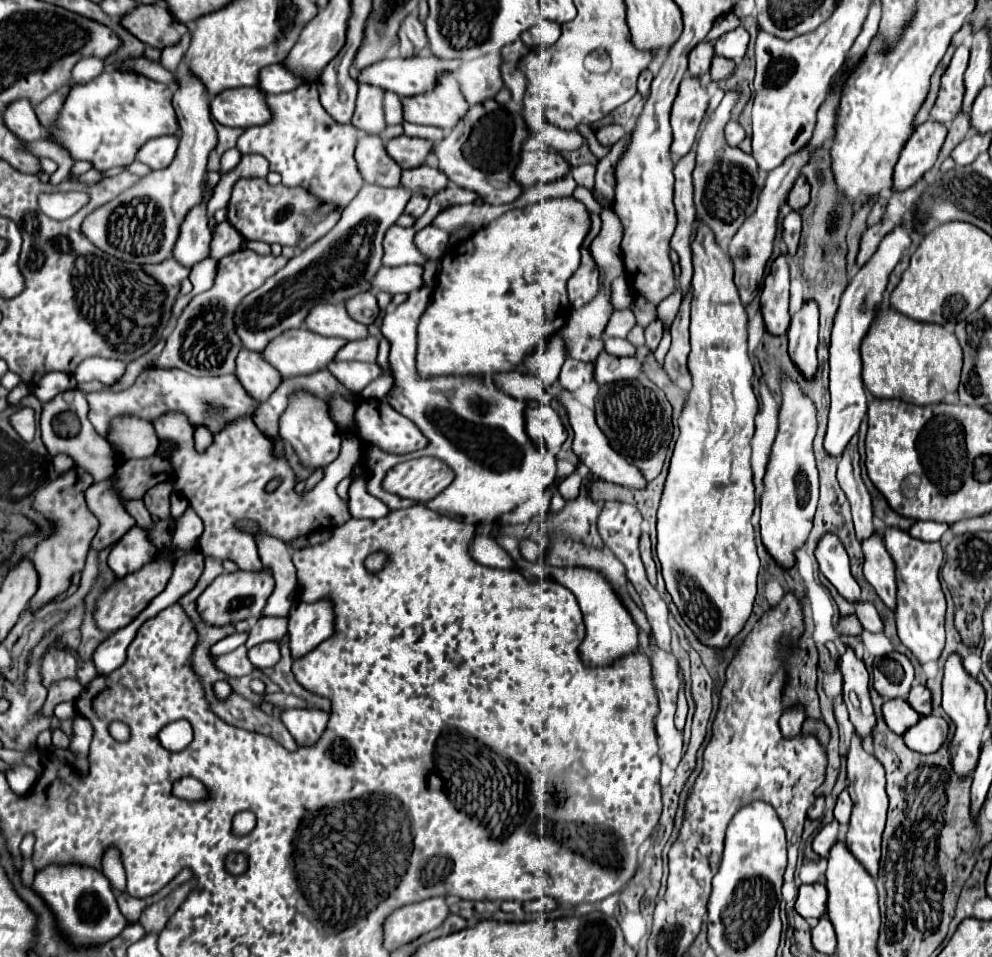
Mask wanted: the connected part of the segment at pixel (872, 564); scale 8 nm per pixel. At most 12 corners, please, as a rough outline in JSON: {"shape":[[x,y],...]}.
{"shape":[[879,534],[863,544],[865,578],[889,610],[897,606],[895,562]]}

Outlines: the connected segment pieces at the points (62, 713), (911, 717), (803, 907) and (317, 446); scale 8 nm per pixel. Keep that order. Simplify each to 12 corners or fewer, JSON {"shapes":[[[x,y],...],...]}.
{"shapes":[[[61,702],[53,714],[57,718],[73,718],[73,702]],[[907,700],[883,702],[885,724],[903,734],[917,720]],[[821,882],[801,884],[795,910],[811,920],[825,916]],[[297,394],[281,414],[279,436],[301,464],[327,466],[341,436],[325,406]]]}

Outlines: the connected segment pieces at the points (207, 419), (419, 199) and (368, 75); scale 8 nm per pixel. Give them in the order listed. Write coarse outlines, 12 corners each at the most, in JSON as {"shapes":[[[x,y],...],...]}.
{"shapes":[[[143,370],[125,390],[89,392],[89,420],[107,436],[125,412],[187,412],[215,434],[259,404],[233,374]],[[413,194],[407,202],[405,214],[413,218],[427,210],[429,200],[421,194]],[[433,54],[383,58],[363,68],[357,84],[415,96],[459,60]]]}

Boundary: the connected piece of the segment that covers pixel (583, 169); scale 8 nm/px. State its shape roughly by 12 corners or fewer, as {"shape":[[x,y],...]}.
{"shape":[[577,166],[571,170],[579,186],[591,190],[595,184],[595,166]]}

